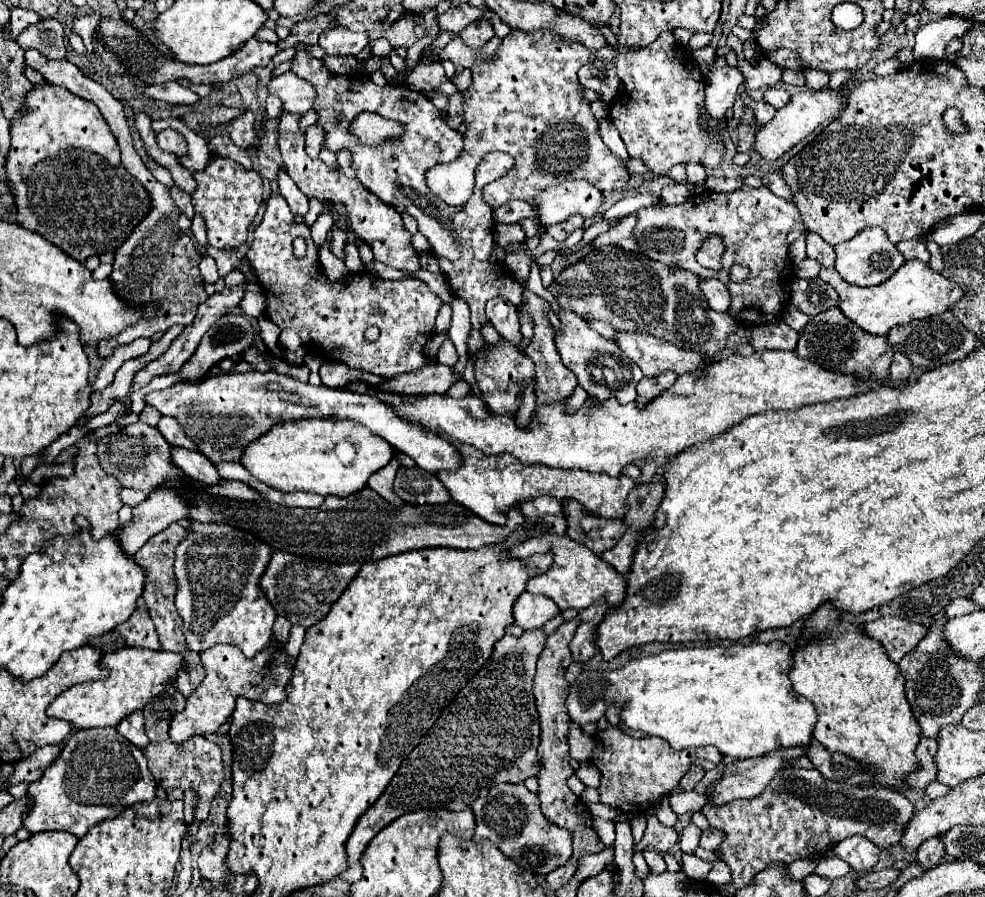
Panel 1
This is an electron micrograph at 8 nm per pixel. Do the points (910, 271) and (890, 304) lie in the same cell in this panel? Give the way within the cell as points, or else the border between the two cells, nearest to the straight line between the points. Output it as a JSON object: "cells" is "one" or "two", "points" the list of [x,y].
{"cells":"one","points":[[917,287]]}

